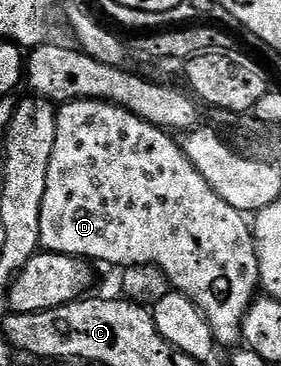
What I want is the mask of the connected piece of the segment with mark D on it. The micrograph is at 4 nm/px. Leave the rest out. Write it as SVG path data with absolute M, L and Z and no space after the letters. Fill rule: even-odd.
M76 99L73 103L64 104L57 113L55 149L51 152L51 165L47 165L47 193L43 193L39 231L42 248L60 255L76 255L78 259L86 261L98 259L101 263L110 263L114 269L147 265L148 263L155 264L159 269L163 269L163 273L169 279L170 288L183 292L207 317L218 344L222 348L233 349L242 342L241 326L246 313L249 312L250 305L254 299L258 298L261 286L257 242L253 240L253 228L250 220L242 212L227 205L227 201L223 201L223 197L219 197L219 193L215 193L215 189L211 189L211 185L207 185L207 181L203 181L203 173L199 173L199 169L195 169L195 165L191 165L180 142L170 132L163 131L161 128L135 117L135 113L114 103L104 103L98 99Z

